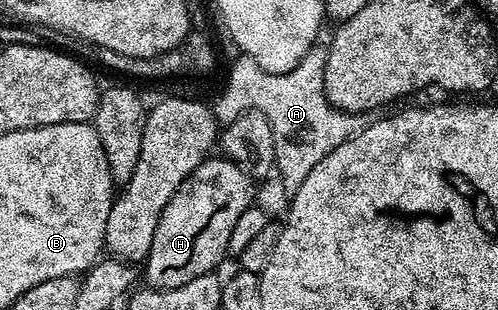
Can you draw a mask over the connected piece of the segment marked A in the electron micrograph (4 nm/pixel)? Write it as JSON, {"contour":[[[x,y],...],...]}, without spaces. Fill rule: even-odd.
{"contour":[[[316,46],[300,60],[299,65],[291,72],[273,74],[266,72],[261,66],[247,64],[230,65],[235,71],[235,84],[239,84],[239,92],[231,88],[227,100],[216,99],[213,104],[215,119],[220,125],[233,123],[241,114],[260,112],[269,118],[269,126],[273,130],[275,143],[275,172],[283,179],[283,188],[287,194],[293,194],[305,182],[309,170],[321,162],[341,142],[356,136],[366,128],[369,120],[366,115],[354,112],[342,112],[327,101],[325,94],[325,64],[328,49]]]}

